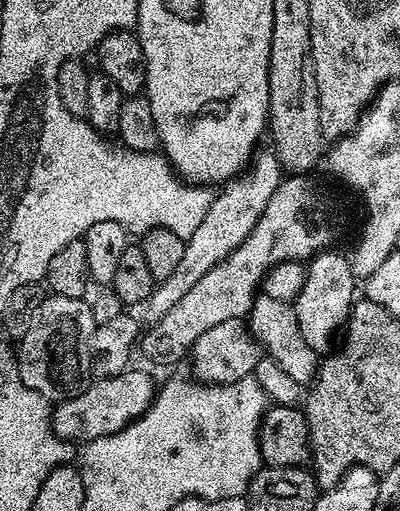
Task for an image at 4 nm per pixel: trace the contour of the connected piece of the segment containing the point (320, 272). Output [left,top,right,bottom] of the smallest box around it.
[292,250,356,353]

